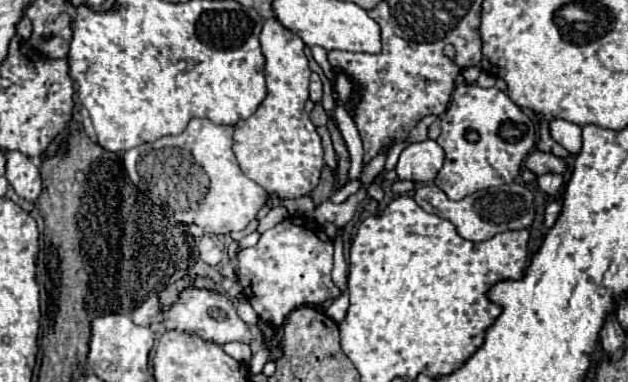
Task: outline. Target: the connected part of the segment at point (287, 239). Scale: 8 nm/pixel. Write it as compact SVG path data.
M287 217L265 231L255 247L239 253L237 279L255 313L271 327L279 327L291 311L303 305L321 305L339 295L331 281L331 269L333 243L325 231L307 217Z

